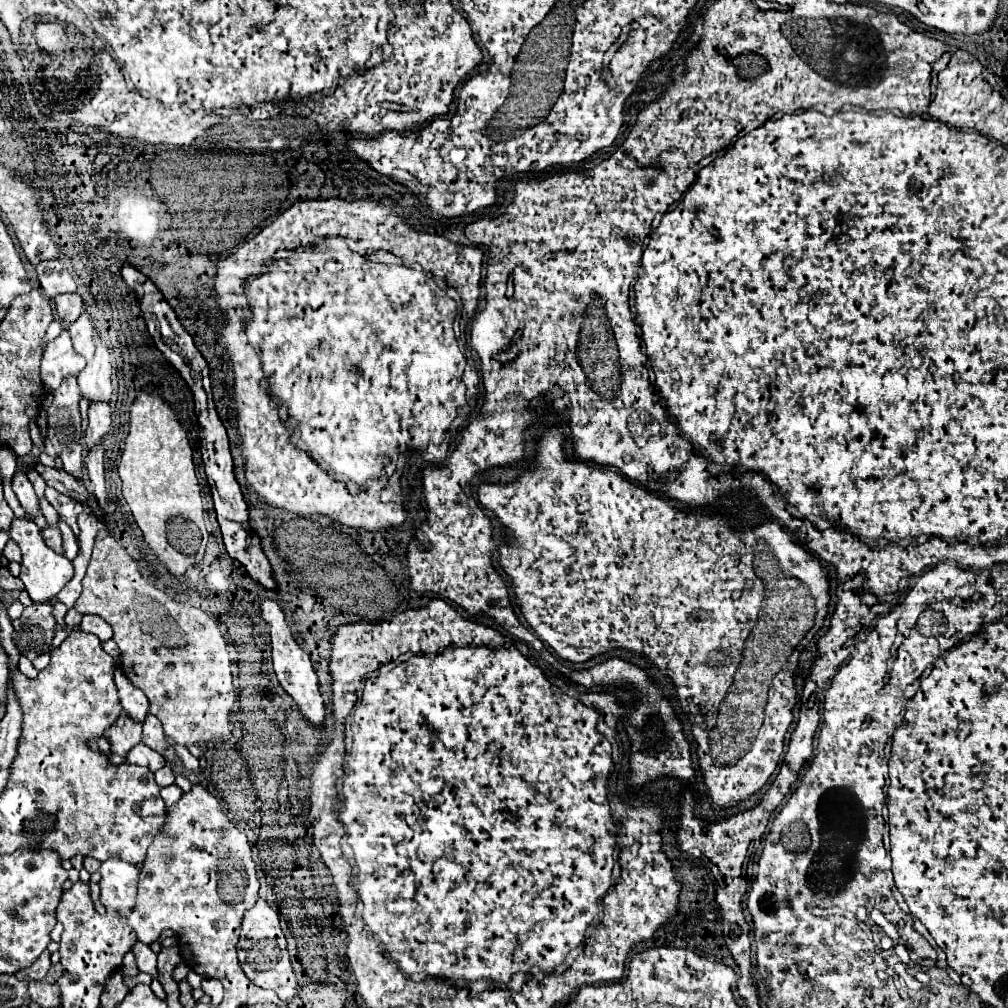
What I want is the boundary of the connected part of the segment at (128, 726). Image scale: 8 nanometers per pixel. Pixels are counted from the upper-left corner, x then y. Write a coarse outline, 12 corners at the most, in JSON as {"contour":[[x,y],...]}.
{"contour":[[126,712],[104,732],[110,748],[126,756],[142,738],[142,724]]}

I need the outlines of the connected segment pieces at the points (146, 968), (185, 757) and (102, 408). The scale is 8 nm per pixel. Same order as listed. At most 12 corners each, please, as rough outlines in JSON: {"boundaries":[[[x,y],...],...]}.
{"boundaries":[[[135,943],[140,972],[158,978],[157,955],[150,946]],[[169,737],[167,741],[174,747],[187,770],[197,771],[199,759],[186,747],[177,744]],[[90,402],[86,444],[96,446],[110,430],[110,406]]]}

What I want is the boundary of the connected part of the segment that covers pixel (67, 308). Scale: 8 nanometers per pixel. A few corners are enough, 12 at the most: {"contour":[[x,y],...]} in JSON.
{"contour":[[78,294],[54,298],[58,320],[78,320],[84,304]]}

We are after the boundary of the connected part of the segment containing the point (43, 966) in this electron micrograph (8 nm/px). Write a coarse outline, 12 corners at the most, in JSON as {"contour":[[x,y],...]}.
{"contour":[[44,950],[40,958],[28,968],[20,970],[20,980],[42,980],[50,970],[50,952]]}

